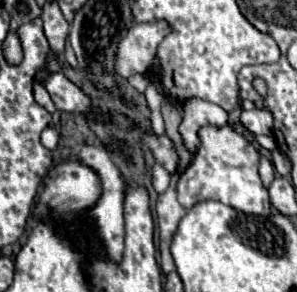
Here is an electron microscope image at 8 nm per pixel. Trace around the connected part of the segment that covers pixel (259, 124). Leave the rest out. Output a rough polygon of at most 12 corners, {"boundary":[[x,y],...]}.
{"boundary":[[242,111],[240,123],[254,135],[272,135],[272,115]]}

